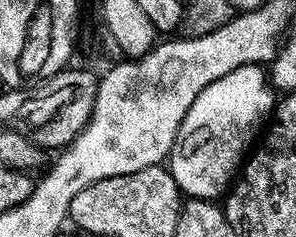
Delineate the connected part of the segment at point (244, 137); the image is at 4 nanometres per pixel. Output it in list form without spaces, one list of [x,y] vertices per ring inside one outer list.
[[[260,64],[240,66],[232,74],[224,74],[218,90],[218,96],[203,94],[196,98],[180,126],[178,145],[172,153],[172,160],[178,163],[172,168],[174,180],[187,197],[195,200],[217,201],[235,183],[276,103],[267,69]]]

